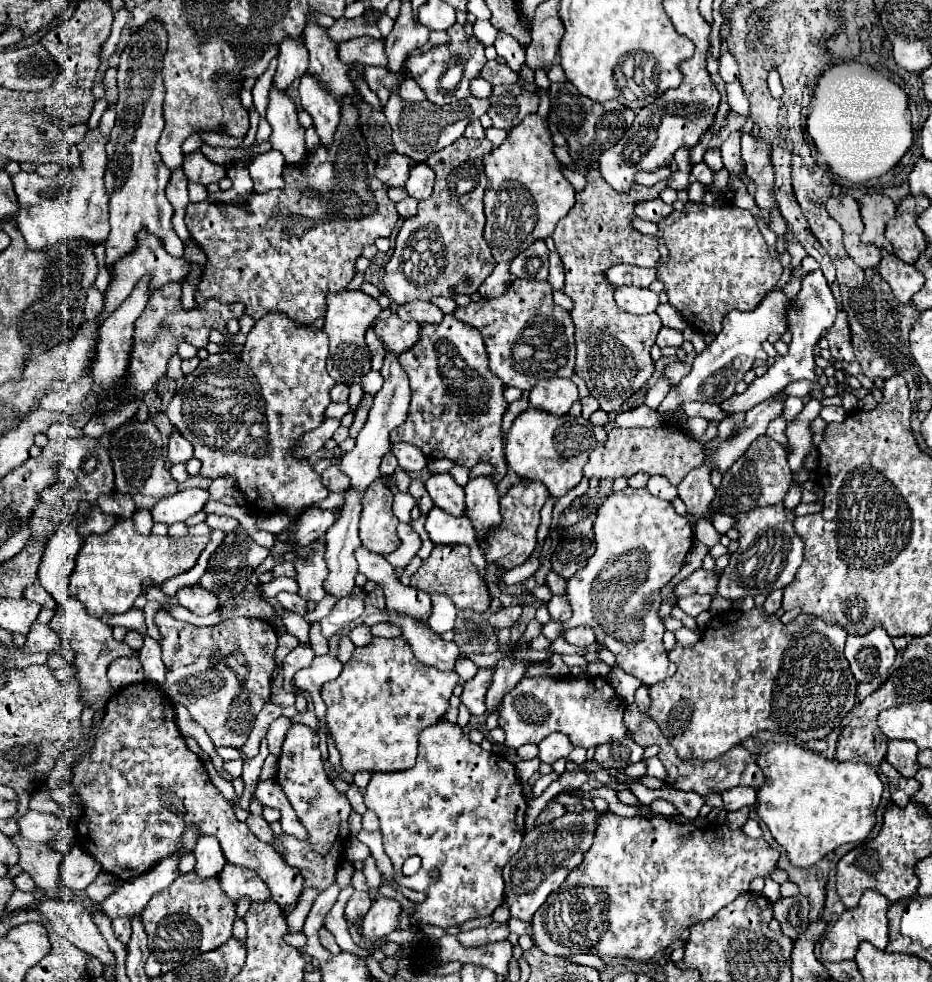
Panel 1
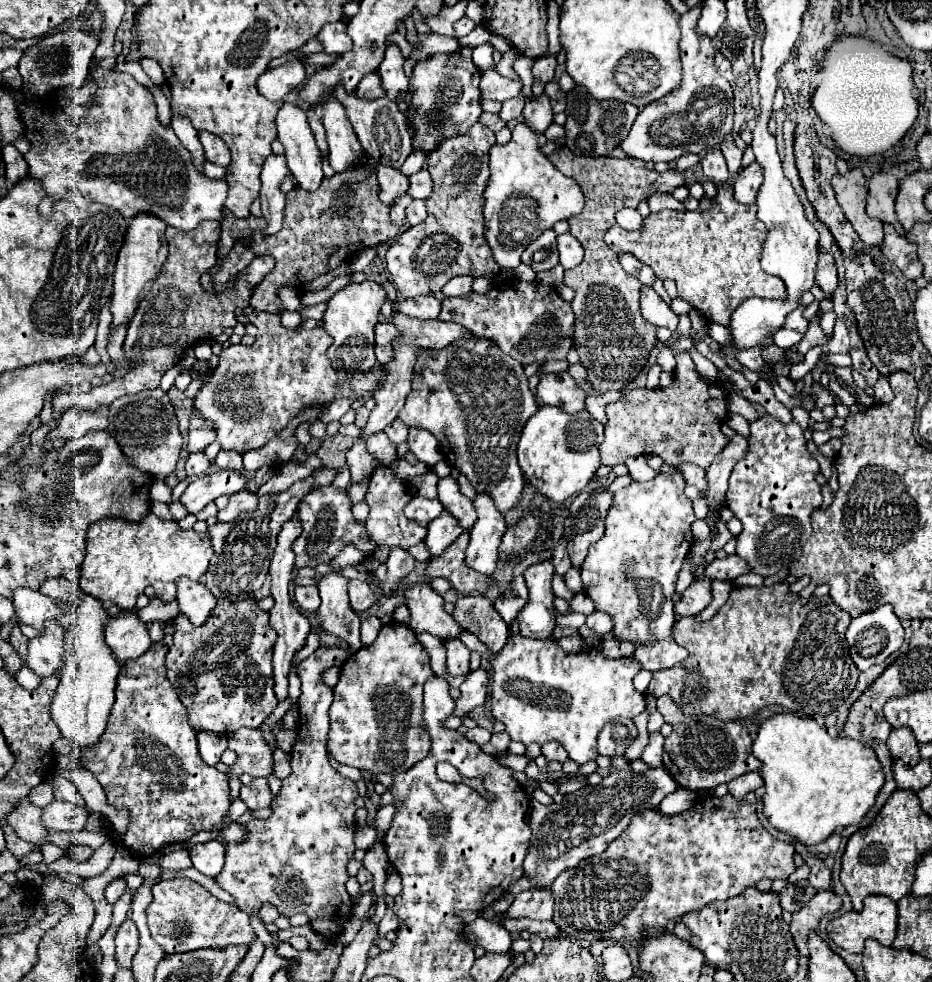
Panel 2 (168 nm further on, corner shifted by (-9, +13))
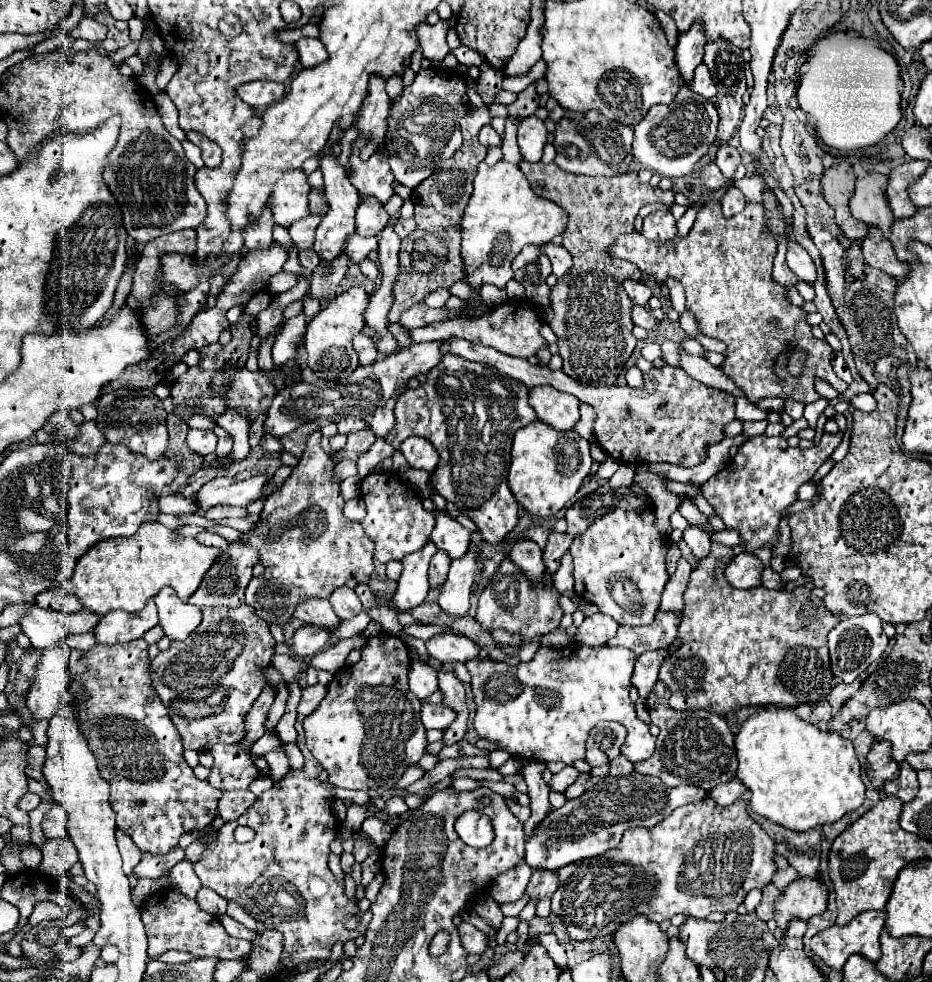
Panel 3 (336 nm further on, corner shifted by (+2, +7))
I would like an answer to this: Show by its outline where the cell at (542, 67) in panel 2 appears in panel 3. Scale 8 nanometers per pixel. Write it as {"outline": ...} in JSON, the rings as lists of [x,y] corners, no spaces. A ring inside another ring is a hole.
{"outline":[[[531,82],[531,86],[527,86],[523,92],[519,92],[517,100],[513,104],[509,104],[509,114],[511,116],[519,116],[519,118],[527,118],[535,112],[535,108],[539,106],[539,94],[537,94],[537,84]]]}

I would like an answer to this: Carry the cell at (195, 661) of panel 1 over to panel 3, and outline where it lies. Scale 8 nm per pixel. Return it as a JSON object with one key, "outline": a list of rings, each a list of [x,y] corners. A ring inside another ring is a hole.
{"outline":[[[241,604],[239,608],[203,608],[203,622],[189,638],[171,642],[171,648],[159,652],[151,660],[151,682],[157,690],[169,718],[181,734],[185,750],[205,752],[217,742],[235,744],[245,736],[245,714],[257,700],[265,686],[265,666],[271,664],[273,636],[269,624],[253,614],[253,608]]]}

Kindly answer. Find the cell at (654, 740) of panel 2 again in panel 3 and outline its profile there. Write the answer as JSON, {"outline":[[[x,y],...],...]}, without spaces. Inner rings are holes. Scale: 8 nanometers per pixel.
{"outline":[[[571,644],[565,648],[545,648],[541,646],[535,652],[535,658],[529,662],[507,664],[473,658],[465,666],[469,668],[473,680],[473,700],[477,704],[473,726],[483,740],[495,742],[497,748],[509,752],[511,756],[523,756],[527,760],[561,760],[573,764],[579,758],[585,758],[585,740],[589,730],[600,721],[621,722],[627,728],[627,737],[621,747],[621,754],[633,764],[647,760],[656,747],[656,737],[649,734],[649,726],[637,720],[635,704],[629,698],[631,674],[635,666],[635,654],[627,648],[599,646],[589,648],[581,644]]]}

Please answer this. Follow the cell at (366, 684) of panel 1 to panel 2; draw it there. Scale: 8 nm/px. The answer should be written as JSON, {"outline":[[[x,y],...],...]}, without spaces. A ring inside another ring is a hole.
{"outline":[[[390,622],[382,626],[376,642],[354,652],[340,670],[340,680],[334,686],[334,700],[328,710],[328,752],[332,758],[340,764],[368,770],[372,774],[406,772],[416,762],[424,760],[430,752],[430,736],[426,724],[422,724],[422,686],[430,676],[434,676],[434,672],[416,634],[402,622]]]}

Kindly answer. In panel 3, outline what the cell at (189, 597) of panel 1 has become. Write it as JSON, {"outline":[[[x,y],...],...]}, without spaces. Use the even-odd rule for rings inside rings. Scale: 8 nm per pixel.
{"outline":[[[171,586],[161,588],[155,596],[155,604],[159,610],[159,624],[171,640],[185,640],[201,624],[201,610],[181,600]]]}

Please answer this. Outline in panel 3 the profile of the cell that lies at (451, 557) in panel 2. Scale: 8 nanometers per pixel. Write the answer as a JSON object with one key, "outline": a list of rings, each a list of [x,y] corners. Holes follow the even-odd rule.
{"outline":[[[441,550],[431,558],[429,566],[429,586],[441,586],[449,572],[449,556],[445,556]]]}

